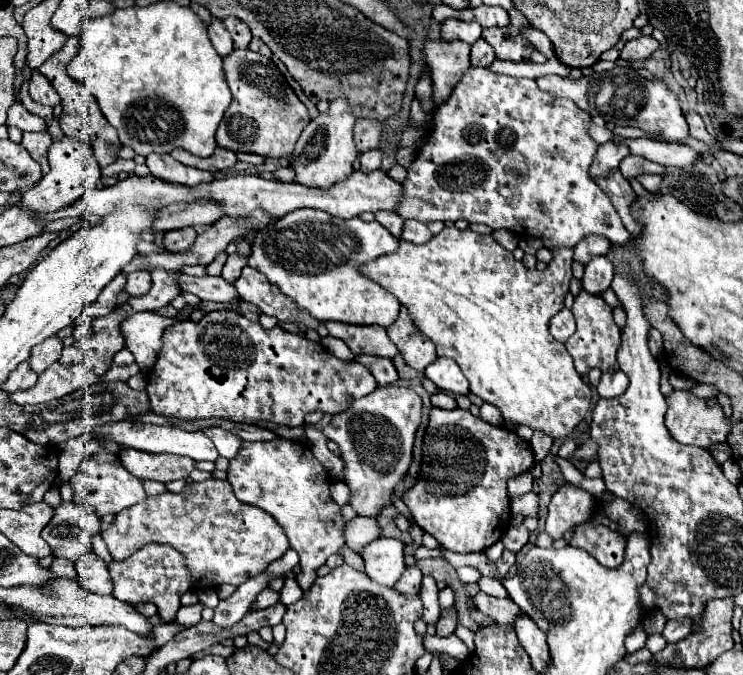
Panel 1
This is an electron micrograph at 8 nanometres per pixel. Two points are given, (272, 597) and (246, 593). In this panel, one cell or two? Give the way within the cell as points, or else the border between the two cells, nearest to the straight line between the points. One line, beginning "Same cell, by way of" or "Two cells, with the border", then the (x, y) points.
Two cells, with the border (251, 610), (254, 601), (256, 601), (256, 597), (268, 586)

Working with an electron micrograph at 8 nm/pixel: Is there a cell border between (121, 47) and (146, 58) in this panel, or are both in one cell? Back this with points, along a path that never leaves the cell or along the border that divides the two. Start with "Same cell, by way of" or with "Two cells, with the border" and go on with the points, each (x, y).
Same cell, by way of (134, 55)

